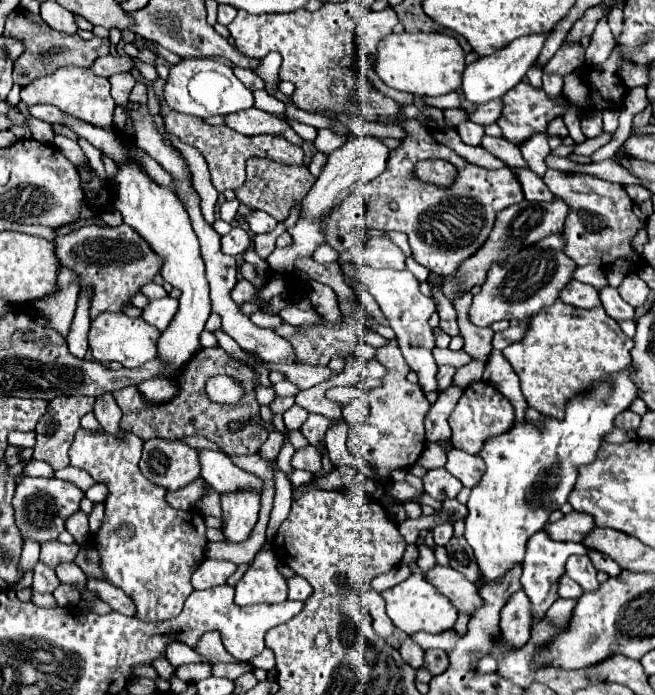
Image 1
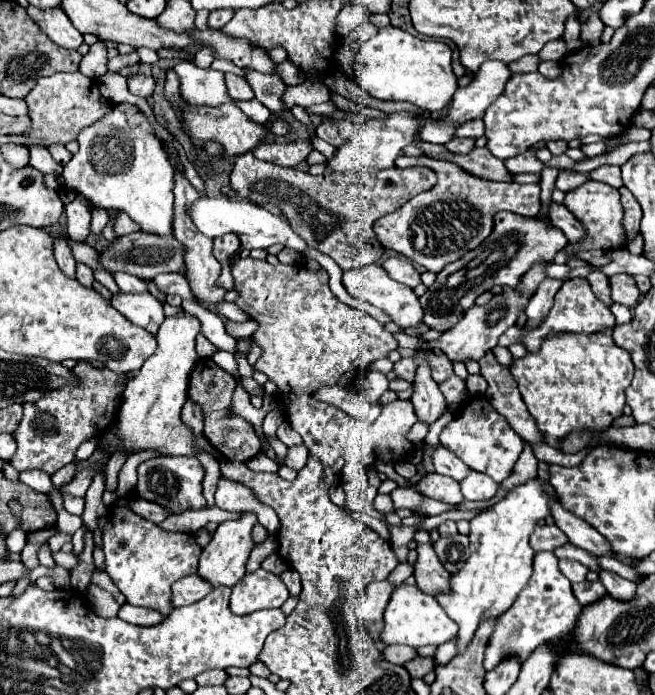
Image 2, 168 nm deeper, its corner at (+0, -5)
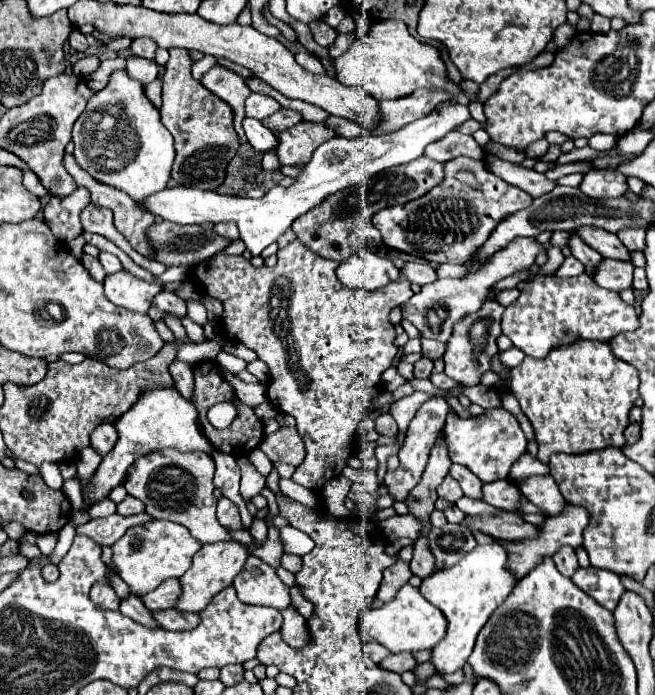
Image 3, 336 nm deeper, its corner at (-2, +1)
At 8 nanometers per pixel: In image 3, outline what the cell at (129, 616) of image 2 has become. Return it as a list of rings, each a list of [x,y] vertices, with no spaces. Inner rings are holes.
[[[168,609],[168,611],[158,611],[152,613],[154,619],[160,623],[162,629],[170,629],[170,631],[190,631],[192,627],[198,627],[200,617],[194,613],[180,613],[176,609]]]

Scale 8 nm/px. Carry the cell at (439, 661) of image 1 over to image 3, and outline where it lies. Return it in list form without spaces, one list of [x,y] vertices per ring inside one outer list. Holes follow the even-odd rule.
[[[398,653],[398,655],[388,655],[382,663],[382,669],[386,671],[394,671],[394,673],[404,673],[404,671],[412,671],[416,667],[416,661],[412,655],[408,653]]]

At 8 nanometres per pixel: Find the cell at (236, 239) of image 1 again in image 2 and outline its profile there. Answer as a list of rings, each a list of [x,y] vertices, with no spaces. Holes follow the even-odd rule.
[[[222,235],[214,239],[214,257],[224,265],[230,263],[232,255],[240,249],[240,241],[234,235]]]

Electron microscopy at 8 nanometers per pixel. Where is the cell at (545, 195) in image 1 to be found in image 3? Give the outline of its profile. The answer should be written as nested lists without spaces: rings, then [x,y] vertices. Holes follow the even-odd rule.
[[[580,227],[576,231],[580,231],[580,237],[592,249],[596,249],[602,257],[610,257],[610,259],[618,259],[618,261],[632,261],[630,251],[622,245],[622,241],[614,233],[608,233],[598,227],[596,229],[594,227]]]

